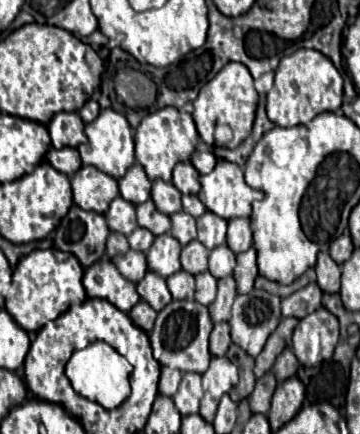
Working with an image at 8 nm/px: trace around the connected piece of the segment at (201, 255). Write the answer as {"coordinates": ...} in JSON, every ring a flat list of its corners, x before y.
{"coordinates":[[193,240,181,250,181,266,185,272,197,276,207,270,207,260,209,260,209,250,199,242]]}

